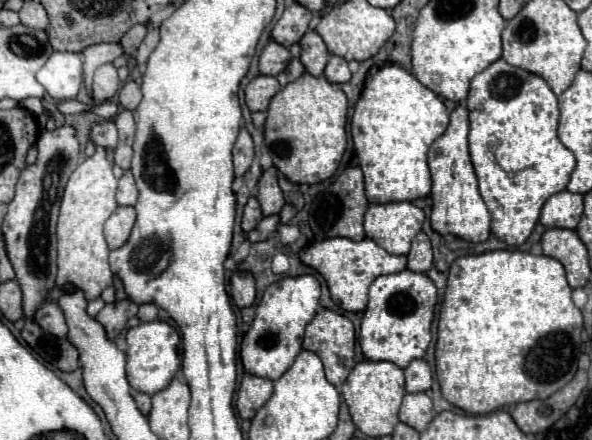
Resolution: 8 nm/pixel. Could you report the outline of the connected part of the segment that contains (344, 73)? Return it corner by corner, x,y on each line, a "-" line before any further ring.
330,56
328,66
326,66
326,70
324,70
324,76
326,76
330,82
336,82
336,84
348,82
348,80
350,80
348,62
342,60
340,56

